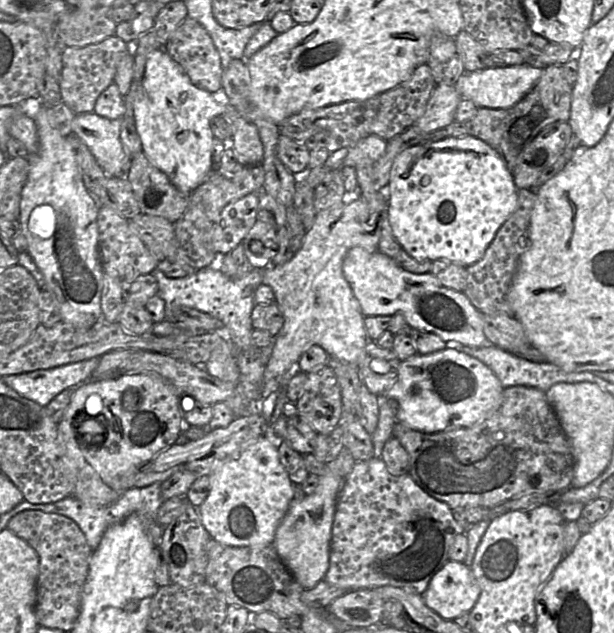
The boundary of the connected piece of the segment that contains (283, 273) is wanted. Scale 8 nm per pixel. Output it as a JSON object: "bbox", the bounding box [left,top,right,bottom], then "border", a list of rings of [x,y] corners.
{"bbox":[260,195,387,399],"border":[[[371,195],[368,201],[359,197],[348,203],[335,204],[316,214],[312,227],[306,231],[301,247],[290,260],[277,266],[268,264],[261,268],[264,270],[263,283],[272,288],[275,302],[284,317],[283,327],[273,337],[273,349],[264,367],[260,383],[261,398],[265,399],[271,392],[284,384],[287,385],[291,377],[299,371],[296,362],[312,345],[321,346],[329,356],[357,363],[359,368],[359,357],[368,343],[369,336],[365,327],[365,316],[343,275],[342,264],[345,255],[353,247],[362,247],[368,251],[377,250],[385,217],[387,217],[387,195],[386,199],[383,195]]]}

